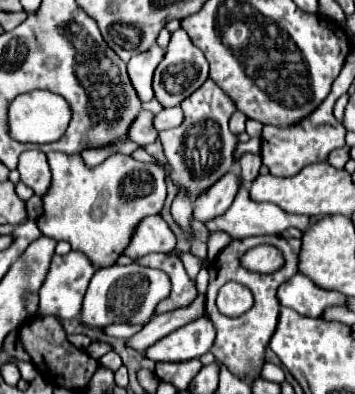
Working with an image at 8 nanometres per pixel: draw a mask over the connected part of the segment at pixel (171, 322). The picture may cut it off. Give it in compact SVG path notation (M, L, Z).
M197 296L197 300L187 308L179 308L175 312L153 316L153 320L141 332L137 332L135 336L125 340L125 346L133 348L133 350L139 350L139 352L145 352L159 338L163 338L169 332L173 332L173 330L177 330L177 328L201 318L203 314L205 314L205 298Z

